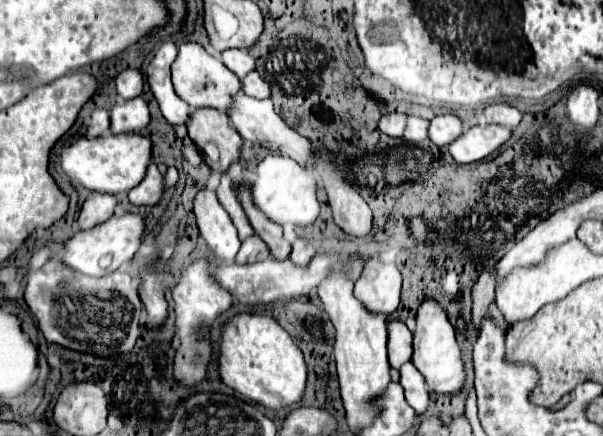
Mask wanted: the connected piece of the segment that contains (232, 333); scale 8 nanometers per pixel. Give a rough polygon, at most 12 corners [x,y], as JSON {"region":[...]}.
{"region":[[232,317],[224,385],[272,411],[300,403],[302,351],[278,321]]}

